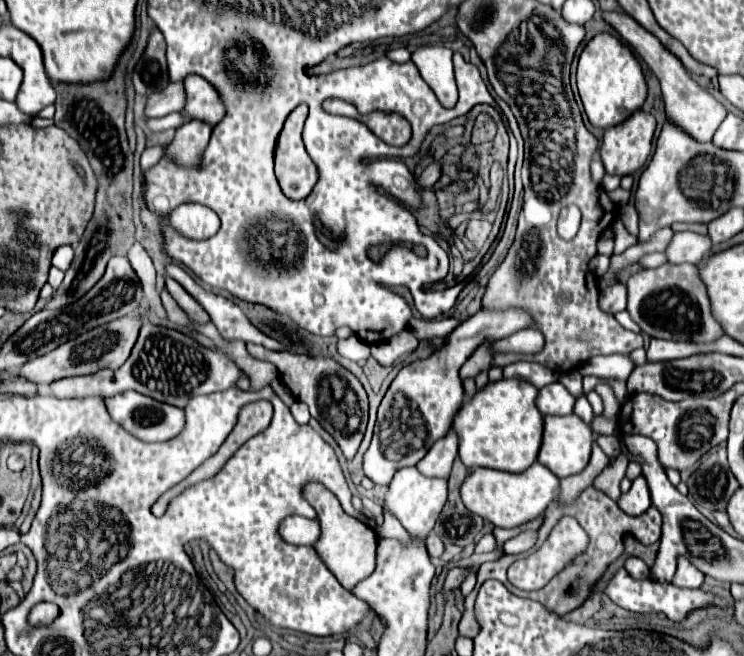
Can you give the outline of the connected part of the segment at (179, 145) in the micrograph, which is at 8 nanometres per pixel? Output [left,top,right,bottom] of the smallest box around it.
[164,122,212,168]

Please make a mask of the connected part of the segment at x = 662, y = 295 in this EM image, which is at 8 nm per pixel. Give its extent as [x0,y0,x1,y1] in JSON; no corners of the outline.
[626,264,726,344]

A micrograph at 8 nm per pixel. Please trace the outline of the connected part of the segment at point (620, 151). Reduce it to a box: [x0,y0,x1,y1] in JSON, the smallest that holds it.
[600,110,656,174]

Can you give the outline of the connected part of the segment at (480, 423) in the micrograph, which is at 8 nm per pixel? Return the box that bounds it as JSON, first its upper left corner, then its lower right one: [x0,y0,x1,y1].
[454,378,544,472]

